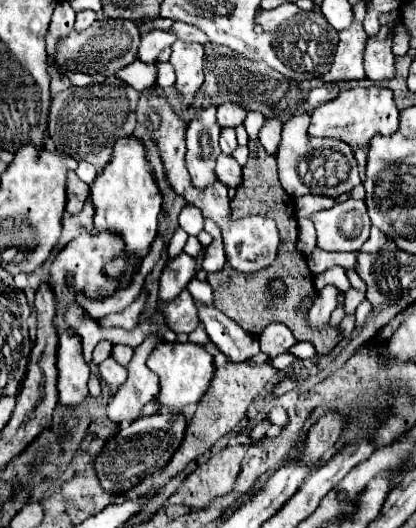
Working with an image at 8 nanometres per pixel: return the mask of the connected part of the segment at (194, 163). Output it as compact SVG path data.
M216 105L202 109L188 125L186 163L196 187L208 187L218 179L214 173L216 157L220 155L218 135L220 125L216 123Z

